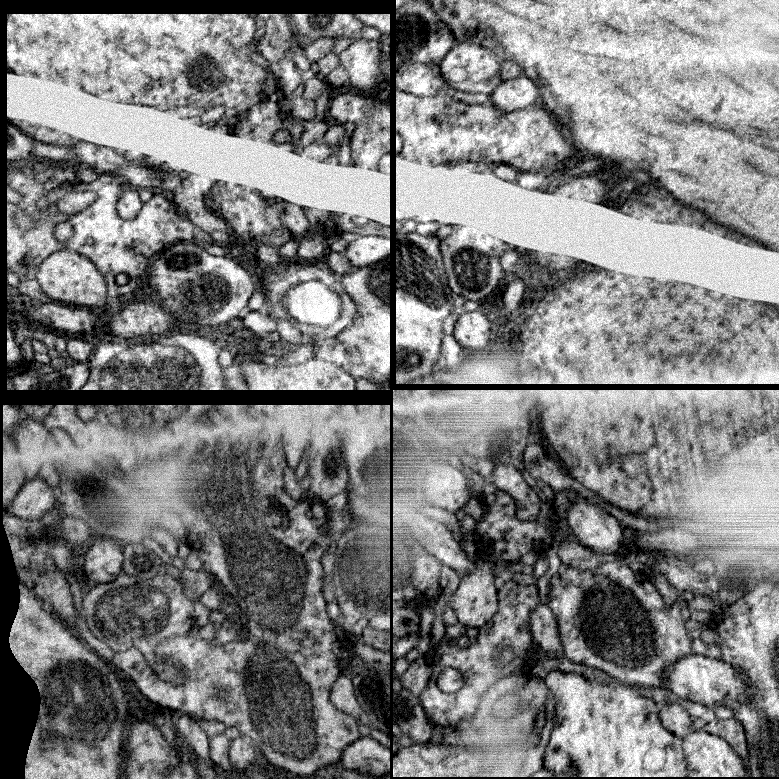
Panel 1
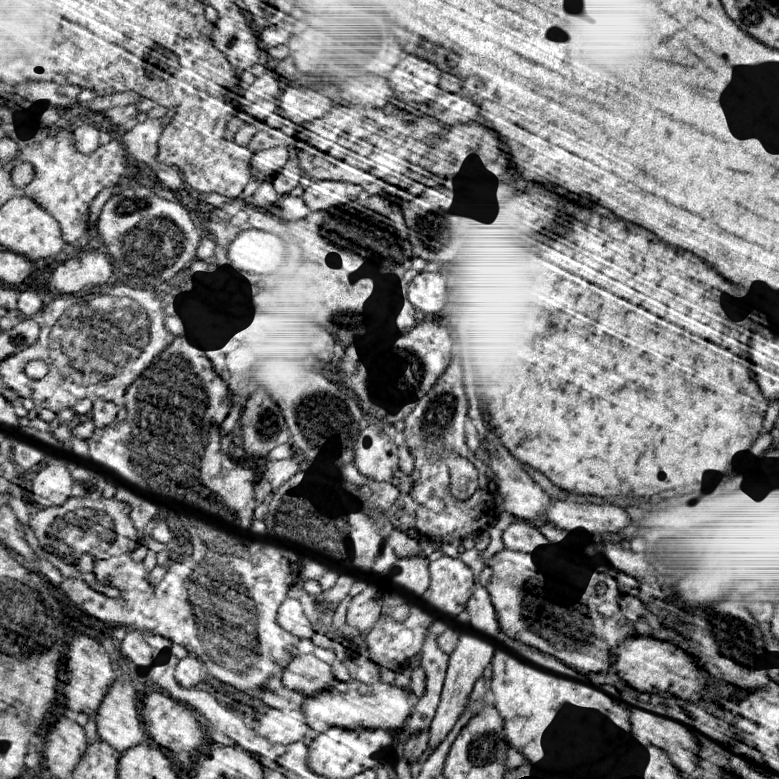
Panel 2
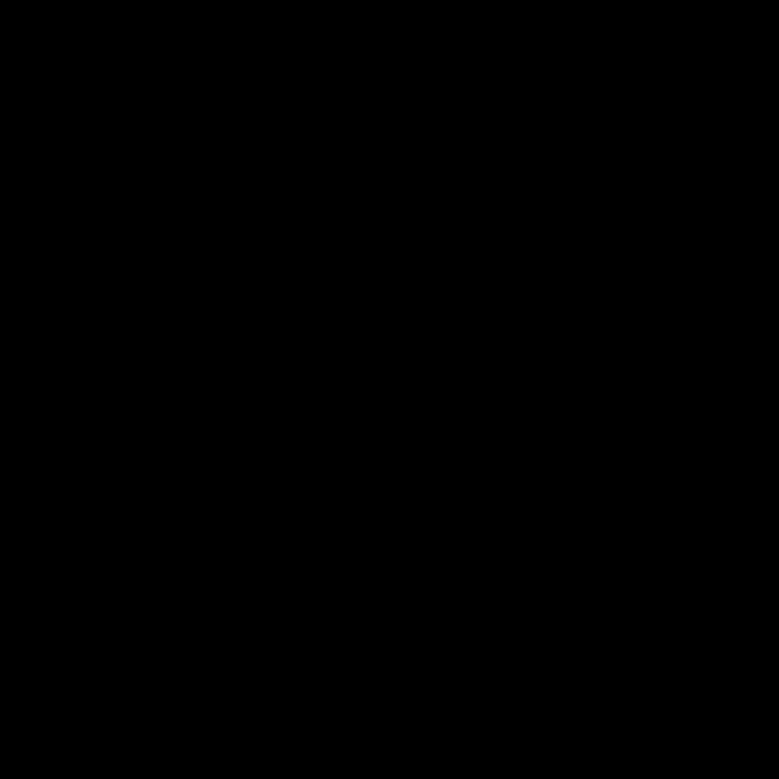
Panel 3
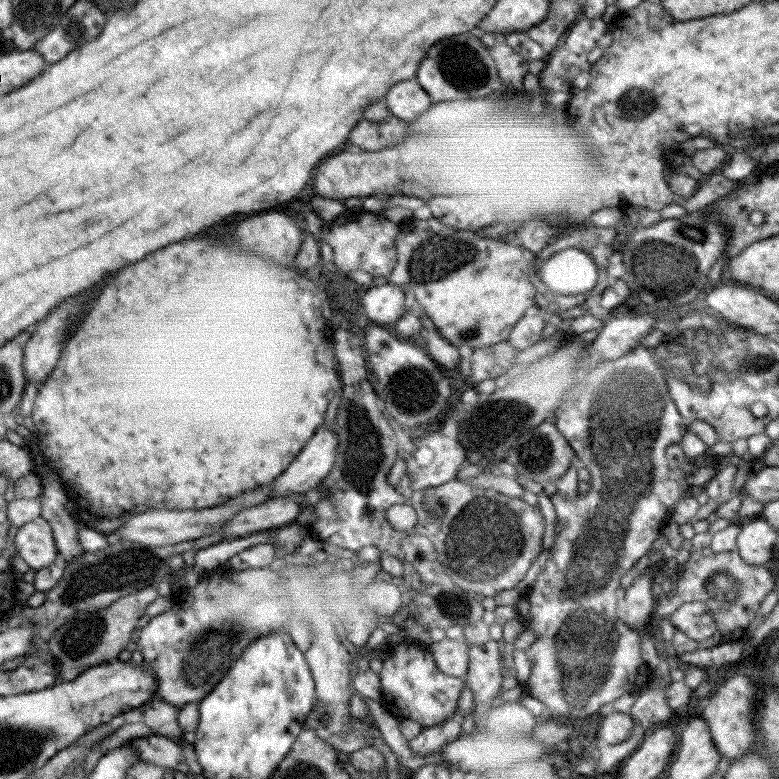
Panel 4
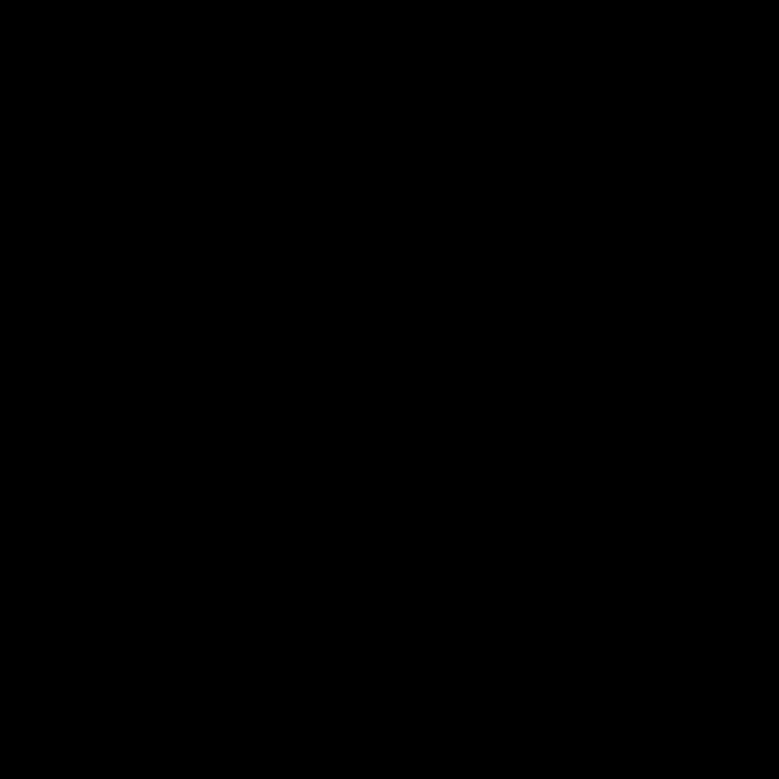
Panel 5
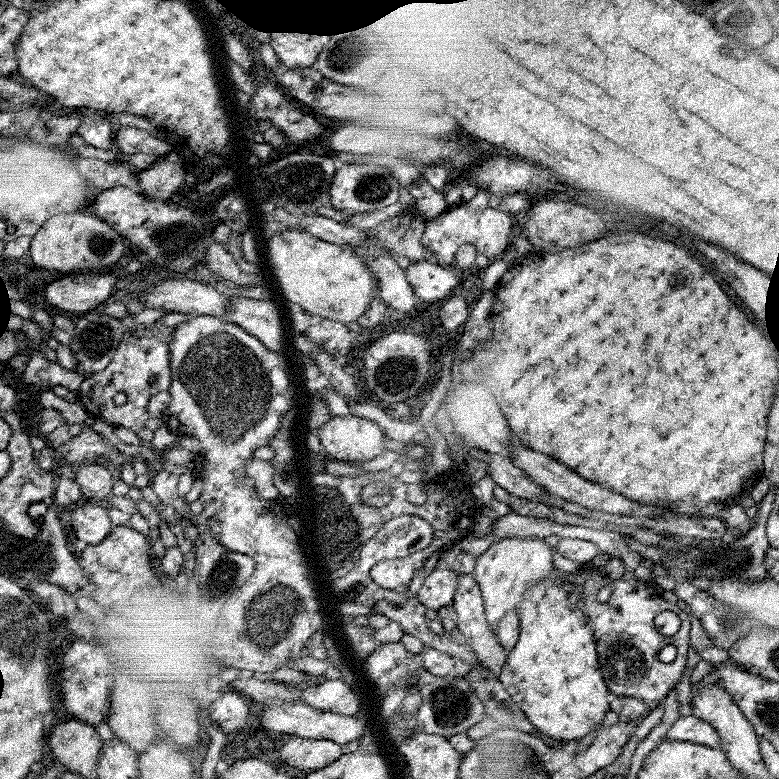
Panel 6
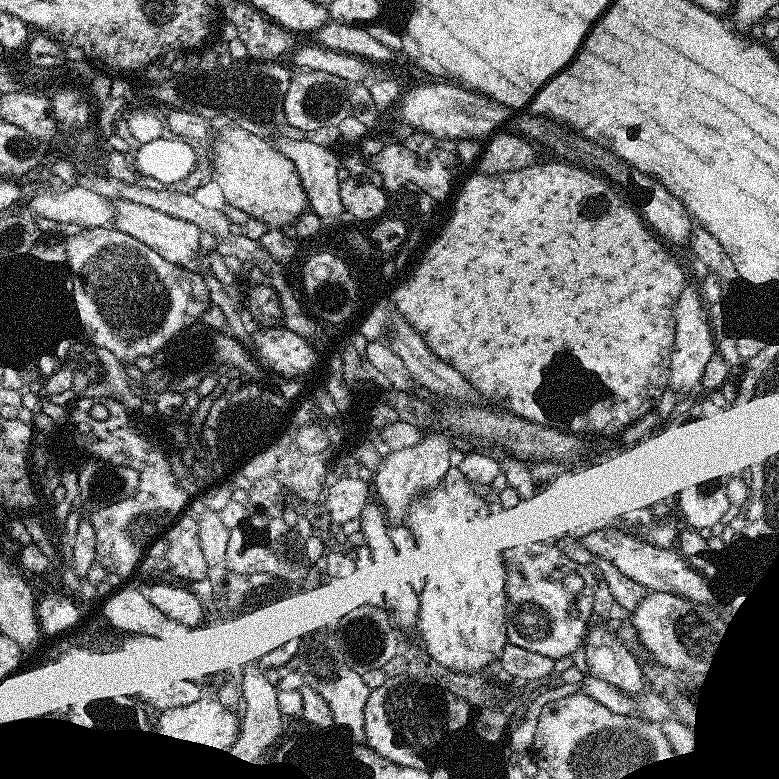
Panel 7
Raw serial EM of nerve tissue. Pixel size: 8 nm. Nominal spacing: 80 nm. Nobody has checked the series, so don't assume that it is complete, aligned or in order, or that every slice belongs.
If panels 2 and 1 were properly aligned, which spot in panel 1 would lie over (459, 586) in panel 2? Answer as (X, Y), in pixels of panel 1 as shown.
(526, 610)

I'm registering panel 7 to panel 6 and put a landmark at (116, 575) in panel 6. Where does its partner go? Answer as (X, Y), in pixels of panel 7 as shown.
(2, 469)

